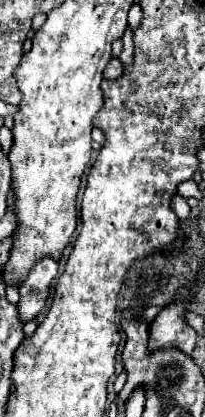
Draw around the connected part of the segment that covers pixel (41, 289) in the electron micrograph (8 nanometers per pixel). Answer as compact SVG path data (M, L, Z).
M42 260L42 264L32 268L32 272L28 274L28 280L20 286L18 314L22 324L38 318L38 314L42 312L48 300L50 284L56 274L58 274L58 264L52 260Z

